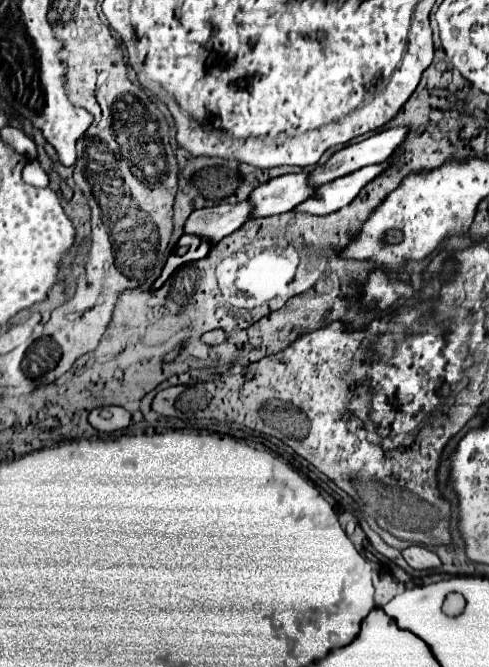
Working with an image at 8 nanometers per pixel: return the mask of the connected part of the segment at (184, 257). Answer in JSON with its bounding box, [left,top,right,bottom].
[159,235,211,279]

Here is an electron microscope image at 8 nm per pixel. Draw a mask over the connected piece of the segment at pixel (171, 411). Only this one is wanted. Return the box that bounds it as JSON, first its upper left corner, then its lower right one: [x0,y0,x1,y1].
[151,385,185,417]

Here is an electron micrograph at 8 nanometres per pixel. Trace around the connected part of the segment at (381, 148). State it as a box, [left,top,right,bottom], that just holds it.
[309,127,407,187]

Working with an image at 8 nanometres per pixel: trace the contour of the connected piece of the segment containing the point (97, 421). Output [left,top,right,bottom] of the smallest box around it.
[89,405,131,431]

